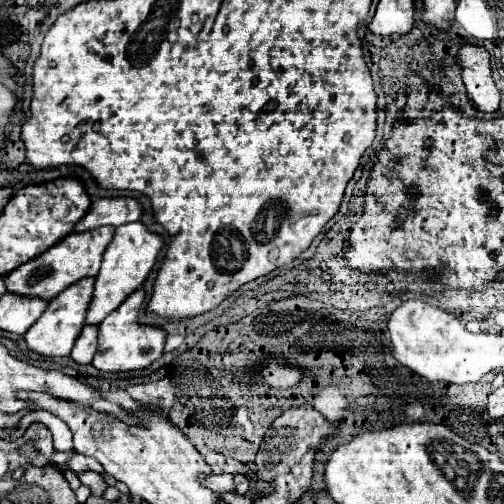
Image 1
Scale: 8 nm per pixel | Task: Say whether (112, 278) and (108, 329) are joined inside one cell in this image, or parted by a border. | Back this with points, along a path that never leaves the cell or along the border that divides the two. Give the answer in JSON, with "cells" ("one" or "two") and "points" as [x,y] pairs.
{"cells":"two","points":[[99,325],[109,314],[118,310],[119,306],[135,290],[142,287]]}

